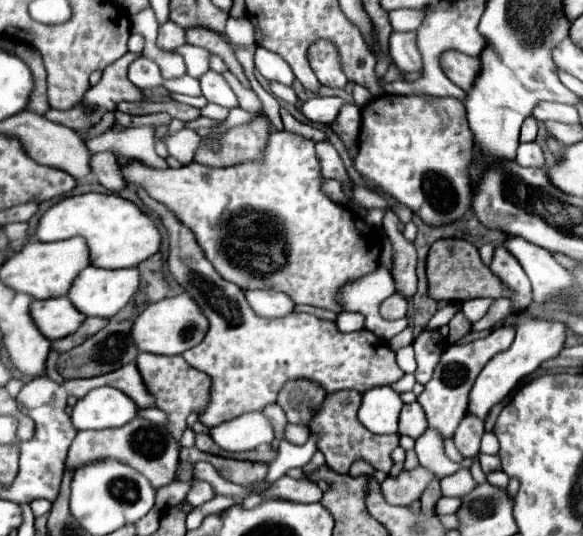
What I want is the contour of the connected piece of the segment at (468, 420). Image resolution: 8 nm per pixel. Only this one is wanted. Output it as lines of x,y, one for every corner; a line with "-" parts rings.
467,412
455,430
453,442
463,456
475,456
475,454
479,454
479,440
481,440
483,432
485,432
483,420
477,418
475,414

